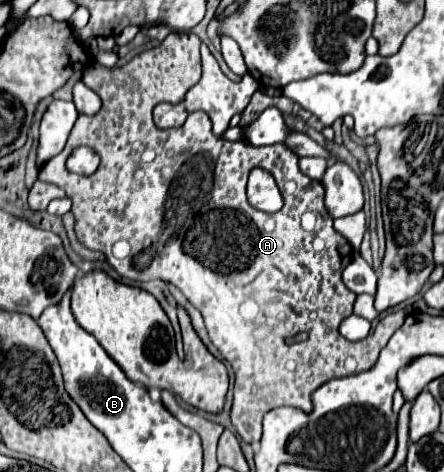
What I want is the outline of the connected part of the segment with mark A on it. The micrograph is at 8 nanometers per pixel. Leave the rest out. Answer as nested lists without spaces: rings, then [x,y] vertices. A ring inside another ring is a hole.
[[[170,33],[158,47],[136,55],[118,69],[106,69],[94,61],[84,71],[82,81],[100,95],[102,111],[94,117],[78,117],[66,149],[44,163],[38,179],[66,191],[74,203],[72,213],[76,217],[74,231],[78,241],[92,251],[104,253],[118,275],[140,283],[152,279],[172,283],[202,313],[210,341],[232,365],[236,375],[234,405],[230,413],[232,425],[242,441],[256,447],[262,439],[262,419],[268,411],[284,405],[308,409],[308,397],[322,383],[372,369],[388,339],[352,343],[340,335],[340,323],[352,315],[352,305],[356,301],[356,293],[342,281],[342,271],[352,261],[352,245],[332,227],[332,217],[324,207],[322,183],[302,175],[298,157],[288,147],[222,145],[224,141],[214,135],[212,121],[206,113],[190,113],[180,129],[158,129],[154,125],[154,107],[158,103],[182,103],[200,77],[200,41],[194,33]],[[82,145],[100,155],[98,171],[88,177],[80,177],[66,169],[66,159]],[[146,149],[156,151],[156,159],[148,165],[140,161],[140,155]],[[252,167],[264,167],[274,175],[286,203],[282,211],[262,213],[248,203],[246,181]],[[120,239],[126,239],[132,247],[126,259],[116,259],[112,255],[112,245]],[[148,253],[154,255],[150,265]],[[242,263],[250,263],[248,269],[254,269],[256,265],[256,271],[234,269],[242,267]],[[300,331],[306,331],[308,339],[286,345],[284,339],[294,337]]]

